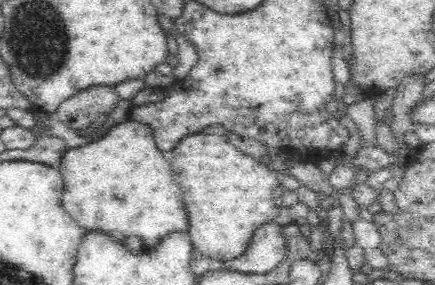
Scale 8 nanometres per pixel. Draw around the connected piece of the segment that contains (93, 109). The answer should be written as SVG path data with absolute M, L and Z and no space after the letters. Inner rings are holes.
M92 86L65 100L55 113L68 128L85 129L102 114L110 114L120 101L115 89L109 86Z

